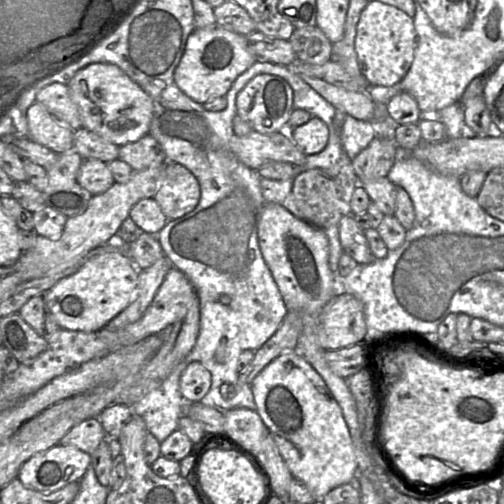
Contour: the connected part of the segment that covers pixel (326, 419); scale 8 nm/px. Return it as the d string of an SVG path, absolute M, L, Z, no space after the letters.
M299 351L279 355L253 380L256 412L271 433L295 479L303 481L316 501L332 489L357 479L357 461L342 410L325 381Z

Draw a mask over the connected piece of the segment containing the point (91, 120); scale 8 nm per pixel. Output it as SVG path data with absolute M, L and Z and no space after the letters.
M94 63L80 69L67 84L82 127L118 147L138 141L148 134L153 104L148 94L114 64Z

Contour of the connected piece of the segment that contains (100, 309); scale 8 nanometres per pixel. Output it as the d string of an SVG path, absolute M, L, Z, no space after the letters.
M123 251L90 256L78 271L58 281L47 291L47 303L61 329L95 332L105 327L134 300L139 269Z

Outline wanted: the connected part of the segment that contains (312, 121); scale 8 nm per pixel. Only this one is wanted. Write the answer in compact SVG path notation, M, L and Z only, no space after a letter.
M311 117L306 123L289 130L289 134L306 156L321 152L329 139L327 125L317 117Z

